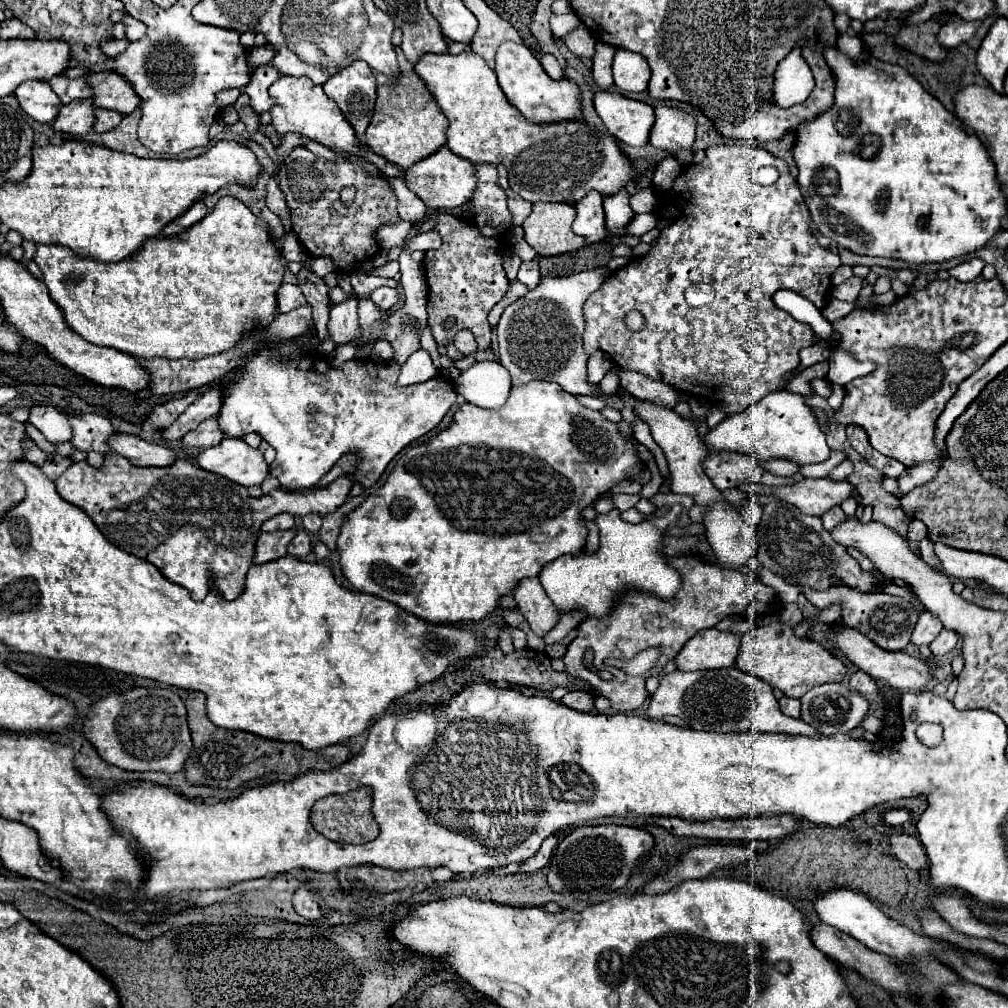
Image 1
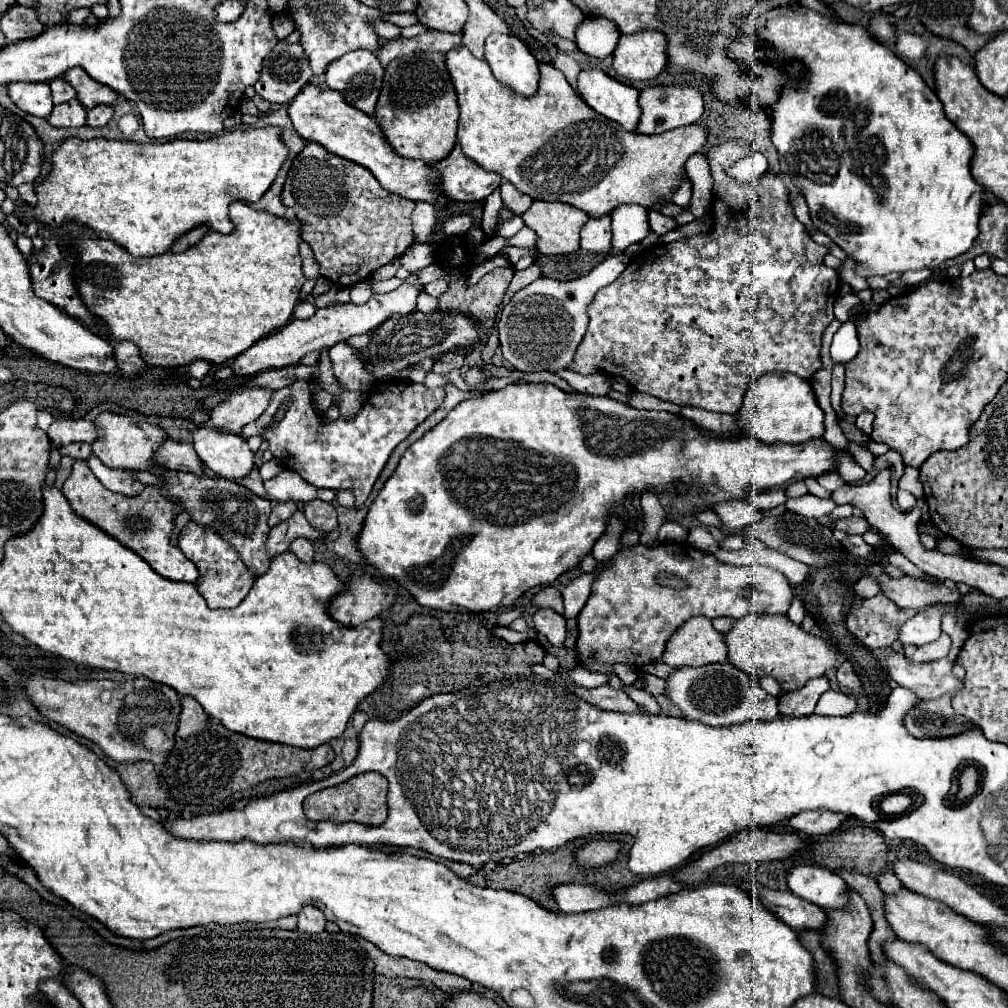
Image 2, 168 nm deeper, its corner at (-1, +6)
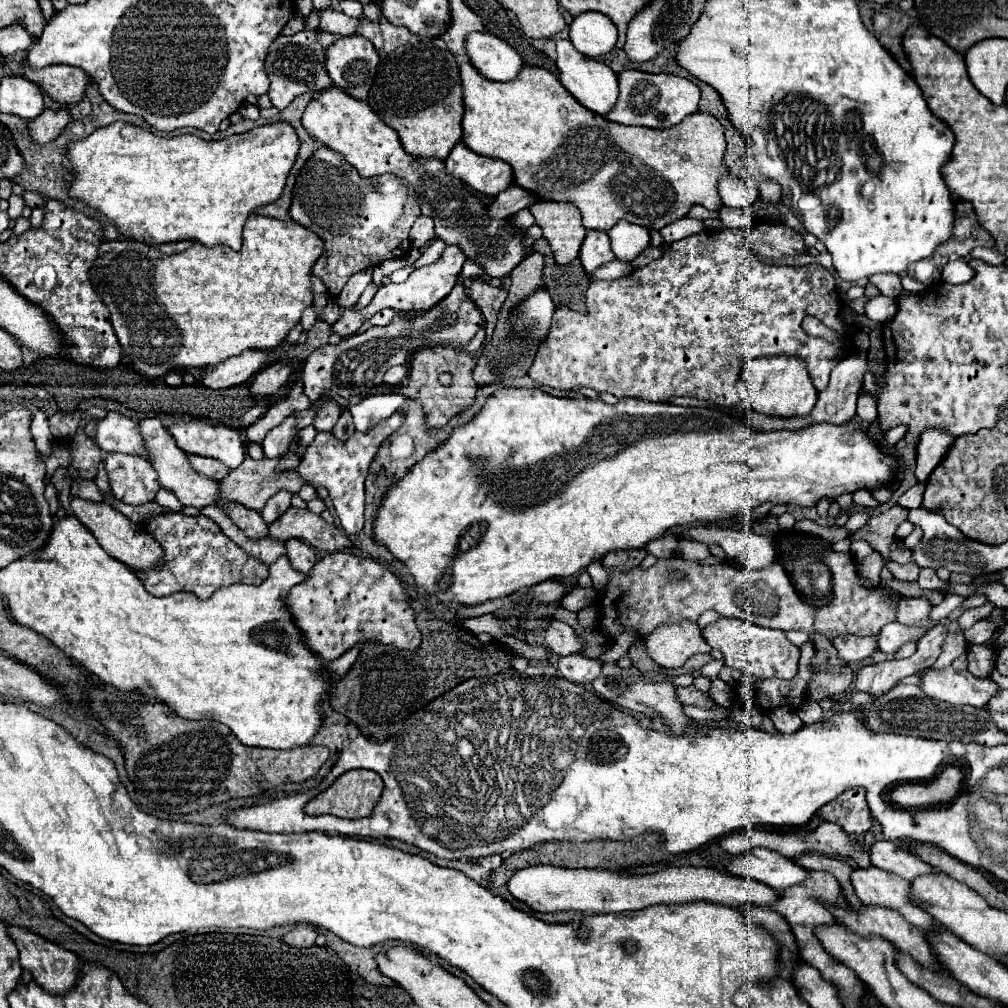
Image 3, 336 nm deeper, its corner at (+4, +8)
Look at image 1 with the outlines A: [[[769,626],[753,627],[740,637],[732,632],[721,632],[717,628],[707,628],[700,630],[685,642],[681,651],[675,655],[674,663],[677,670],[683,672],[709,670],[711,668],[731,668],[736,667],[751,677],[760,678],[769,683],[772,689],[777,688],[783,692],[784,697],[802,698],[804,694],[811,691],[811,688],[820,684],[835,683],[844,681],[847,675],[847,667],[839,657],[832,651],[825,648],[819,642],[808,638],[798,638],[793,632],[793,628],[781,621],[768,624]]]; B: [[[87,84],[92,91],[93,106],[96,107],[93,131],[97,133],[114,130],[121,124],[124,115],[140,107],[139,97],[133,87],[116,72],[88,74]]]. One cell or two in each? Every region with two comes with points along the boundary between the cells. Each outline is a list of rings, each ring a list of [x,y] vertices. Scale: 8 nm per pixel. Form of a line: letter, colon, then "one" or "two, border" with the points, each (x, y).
A: two, border (740, 637), (739, 649), (734, 659), (734, 665)
B: two, border (96, 108), (113, 109), (124, 114)

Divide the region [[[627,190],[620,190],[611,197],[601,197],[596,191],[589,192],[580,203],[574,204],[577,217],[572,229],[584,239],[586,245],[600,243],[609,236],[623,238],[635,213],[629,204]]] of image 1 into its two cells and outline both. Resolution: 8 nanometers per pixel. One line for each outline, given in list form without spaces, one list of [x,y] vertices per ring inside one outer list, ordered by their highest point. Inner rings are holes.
[[[620,190],[616,195],[603,199],[606,229],[609,236],[623,238],[628,235],[626,228],[633,220],[635,213],[629,204],[630,195],[627,190]]]
[[[592,191],[580,203],[574,204],[577,217],[573,221],[572,229],[577,236],[584,239],[586,245],[600,243],[609,238],[603,199],[596,191]]]

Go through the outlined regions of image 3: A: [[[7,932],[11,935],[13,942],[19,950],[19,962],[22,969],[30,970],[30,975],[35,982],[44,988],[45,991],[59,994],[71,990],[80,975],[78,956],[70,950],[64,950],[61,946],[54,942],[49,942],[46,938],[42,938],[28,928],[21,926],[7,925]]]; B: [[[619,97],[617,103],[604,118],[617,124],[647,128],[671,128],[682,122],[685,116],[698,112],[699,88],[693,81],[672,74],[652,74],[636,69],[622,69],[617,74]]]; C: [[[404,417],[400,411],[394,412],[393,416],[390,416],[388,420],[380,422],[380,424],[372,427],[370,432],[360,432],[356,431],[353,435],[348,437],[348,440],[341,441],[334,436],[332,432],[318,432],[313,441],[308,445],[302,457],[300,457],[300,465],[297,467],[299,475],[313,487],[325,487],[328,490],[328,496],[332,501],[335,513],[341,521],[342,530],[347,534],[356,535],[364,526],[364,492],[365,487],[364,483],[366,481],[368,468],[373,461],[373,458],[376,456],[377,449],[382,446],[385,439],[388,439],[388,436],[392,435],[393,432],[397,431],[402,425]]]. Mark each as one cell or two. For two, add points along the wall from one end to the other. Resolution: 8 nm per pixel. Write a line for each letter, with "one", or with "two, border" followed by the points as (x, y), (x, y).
A: one
B: one
C: one

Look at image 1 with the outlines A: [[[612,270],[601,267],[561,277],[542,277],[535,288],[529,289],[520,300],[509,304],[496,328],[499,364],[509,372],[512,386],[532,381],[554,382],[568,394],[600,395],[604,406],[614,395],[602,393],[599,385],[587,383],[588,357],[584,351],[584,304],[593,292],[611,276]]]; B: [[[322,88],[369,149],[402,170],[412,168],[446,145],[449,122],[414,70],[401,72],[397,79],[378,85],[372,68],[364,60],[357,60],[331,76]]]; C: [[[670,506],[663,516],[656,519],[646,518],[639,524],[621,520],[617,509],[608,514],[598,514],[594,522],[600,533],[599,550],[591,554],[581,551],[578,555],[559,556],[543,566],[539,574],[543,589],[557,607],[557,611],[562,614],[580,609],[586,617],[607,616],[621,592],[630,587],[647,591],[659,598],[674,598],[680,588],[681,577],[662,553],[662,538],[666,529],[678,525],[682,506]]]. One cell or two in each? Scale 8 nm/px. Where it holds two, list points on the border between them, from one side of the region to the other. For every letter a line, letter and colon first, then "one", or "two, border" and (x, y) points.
A: one
B: two, border (378, 85), (373, 112), (363, 137)
C: one

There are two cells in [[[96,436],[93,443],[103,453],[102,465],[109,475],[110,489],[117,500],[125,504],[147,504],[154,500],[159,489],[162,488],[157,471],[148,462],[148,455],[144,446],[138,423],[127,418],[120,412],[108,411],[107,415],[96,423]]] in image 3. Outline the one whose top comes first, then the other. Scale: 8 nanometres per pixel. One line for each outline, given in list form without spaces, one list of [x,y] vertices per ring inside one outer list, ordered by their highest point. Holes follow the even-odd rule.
[[[108,411],[96,424],[97,432],[93,443],[97,444],[103,454],[123,453],[148,459],[138,423],[131,418],[118,411]]]
[[[123,453],[103,454],[102,465],[109,475],[110,489],[125,504],[147,504],[162,488],[157,471],[148,459]]]

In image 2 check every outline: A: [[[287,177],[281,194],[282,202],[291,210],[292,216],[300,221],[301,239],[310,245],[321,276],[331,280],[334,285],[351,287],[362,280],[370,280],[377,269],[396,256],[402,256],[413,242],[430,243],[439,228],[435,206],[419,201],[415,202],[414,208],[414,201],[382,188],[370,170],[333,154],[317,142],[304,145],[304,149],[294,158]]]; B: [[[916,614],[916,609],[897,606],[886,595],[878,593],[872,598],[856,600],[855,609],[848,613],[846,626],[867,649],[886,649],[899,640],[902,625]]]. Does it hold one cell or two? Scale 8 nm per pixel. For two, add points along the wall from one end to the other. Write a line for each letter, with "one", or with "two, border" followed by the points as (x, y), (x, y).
A: two, border (414, 208), (409, 215), (414, 241)
B: one

